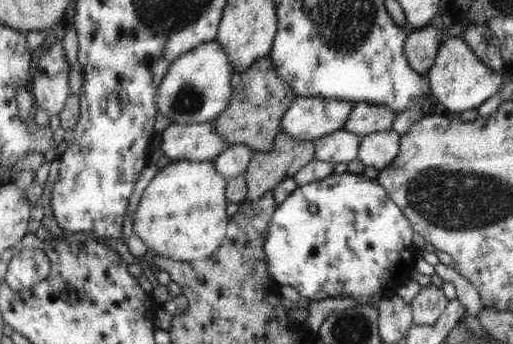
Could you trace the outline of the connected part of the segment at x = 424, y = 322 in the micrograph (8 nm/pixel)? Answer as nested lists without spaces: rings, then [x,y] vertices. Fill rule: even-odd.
[[[437,286],[421,287],[420,292],[410,302],[413,323],[420,326],[434,325],[448,307],[448,299]]]

